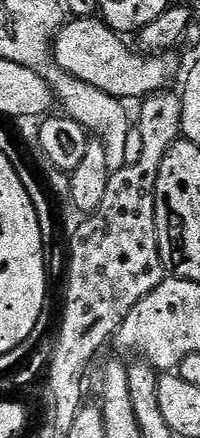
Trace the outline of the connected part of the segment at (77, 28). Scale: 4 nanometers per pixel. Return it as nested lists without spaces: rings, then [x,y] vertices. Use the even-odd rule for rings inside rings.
[[[98,16],[77,17],[68,20],[55,35],[53,56],[69,75],[120,99],[146,99],[164,92],[175,73],[175,65],[167,55],[148,55],[138,48],[126,45],[120,34],[108,27]]]

